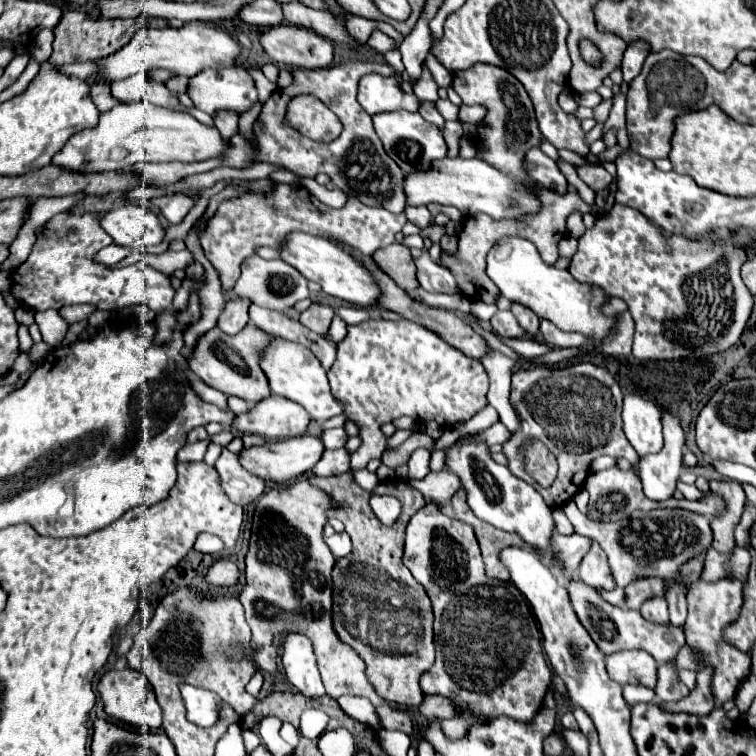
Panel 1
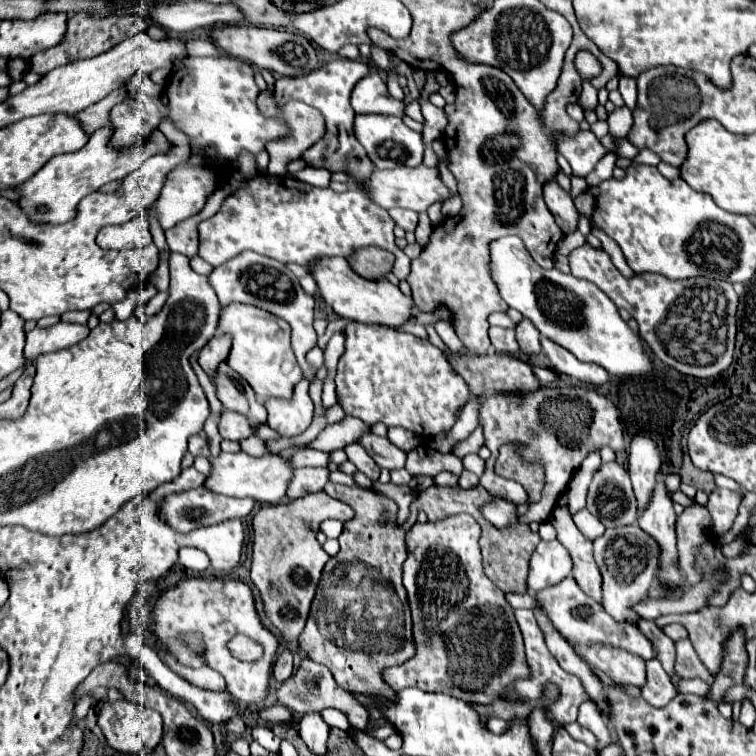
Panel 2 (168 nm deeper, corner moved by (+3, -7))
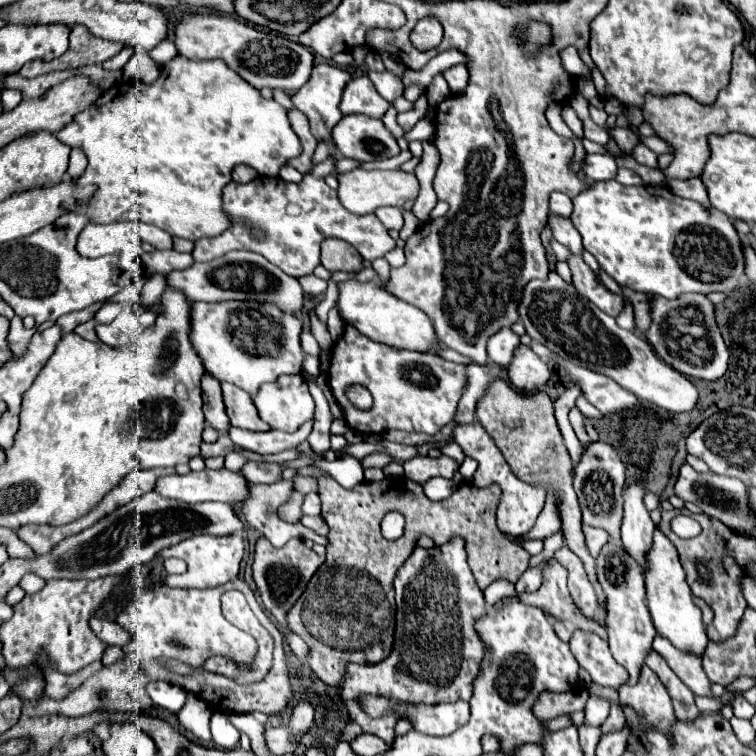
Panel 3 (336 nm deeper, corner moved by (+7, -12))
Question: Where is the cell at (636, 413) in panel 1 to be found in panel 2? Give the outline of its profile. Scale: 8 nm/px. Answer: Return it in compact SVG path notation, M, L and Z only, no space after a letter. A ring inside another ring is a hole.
M634 435L630 443L630 455L628 455L628 473L632 479L632 487L638 499L640 511L650 499L650 493L658 481L660 473L660 449L656 441L652 441L646 435Z

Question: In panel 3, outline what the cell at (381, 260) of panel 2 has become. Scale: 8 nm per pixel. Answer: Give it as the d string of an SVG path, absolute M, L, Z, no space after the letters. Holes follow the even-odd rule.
M328 238L322 244L322 266L330 272L358 272L362 268L362 258L348 242Z

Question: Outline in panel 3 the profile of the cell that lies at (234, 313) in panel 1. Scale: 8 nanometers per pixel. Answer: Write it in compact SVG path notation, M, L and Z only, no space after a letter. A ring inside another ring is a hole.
M210 374L202 378L202 398L204 398L204 416L206 416L206 422L218 432L218 436L228 434L230 420L228 420L228 416L224 412L220 382L214 380Z

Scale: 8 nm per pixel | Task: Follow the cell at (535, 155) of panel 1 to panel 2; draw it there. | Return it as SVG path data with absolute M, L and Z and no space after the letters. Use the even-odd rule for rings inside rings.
M554 179L544 183L544 201L552 215L556 217L556 223L564 233L574 233L578 227L578 211L574 207L574 201L568 191L564 191Z

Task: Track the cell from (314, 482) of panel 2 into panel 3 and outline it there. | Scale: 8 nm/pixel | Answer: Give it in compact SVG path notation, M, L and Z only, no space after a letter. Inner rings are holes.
M280 480L270 486L254 484L248 490L252 492L252 496L248 496L248 500L242 500L240 516L244 518L244 522L248 522L248 526L258 530L262 536L266 536L274 546L284 546L292 538L309 539L327 546L327 537L317 535L301 523L285 525L276 514L278 506L288 500L292 488L294 488L292 480Z

